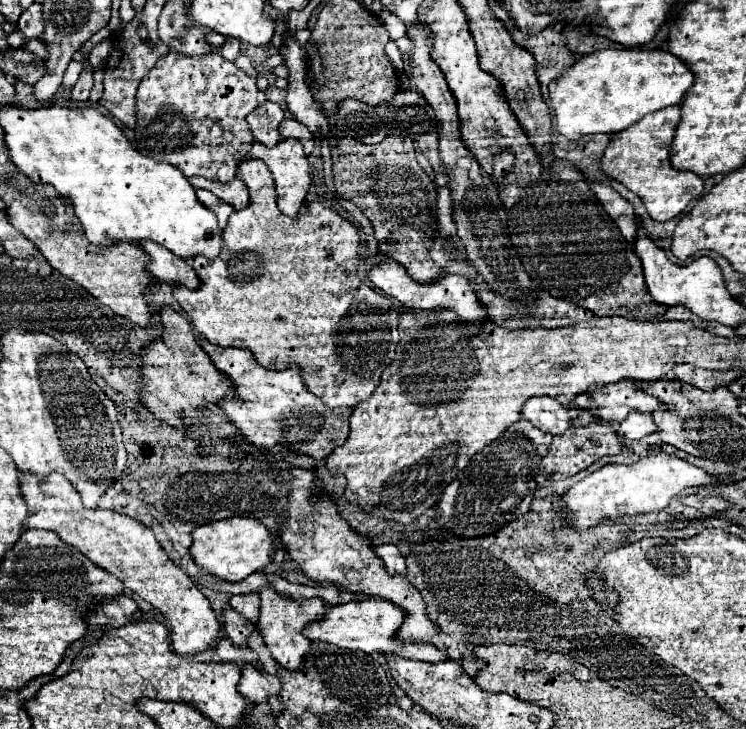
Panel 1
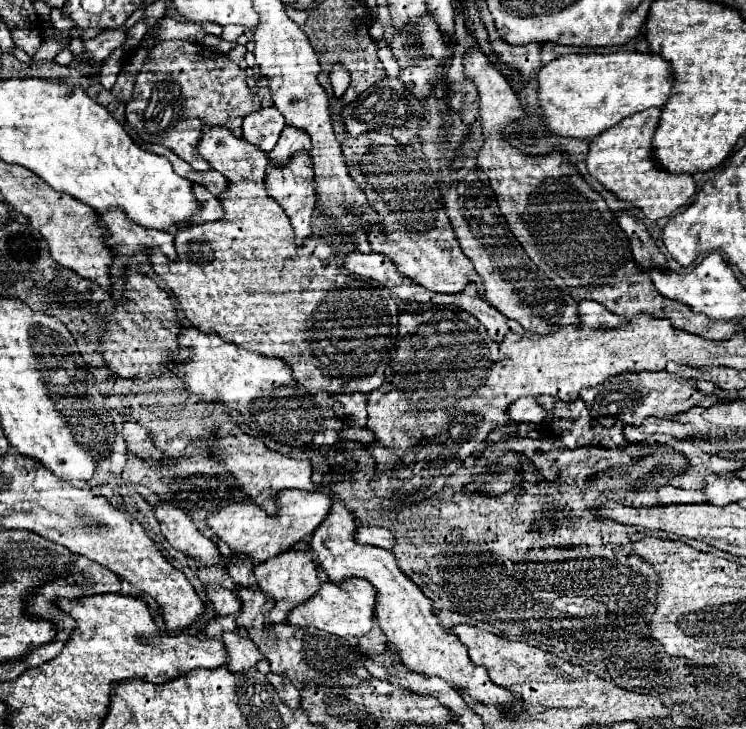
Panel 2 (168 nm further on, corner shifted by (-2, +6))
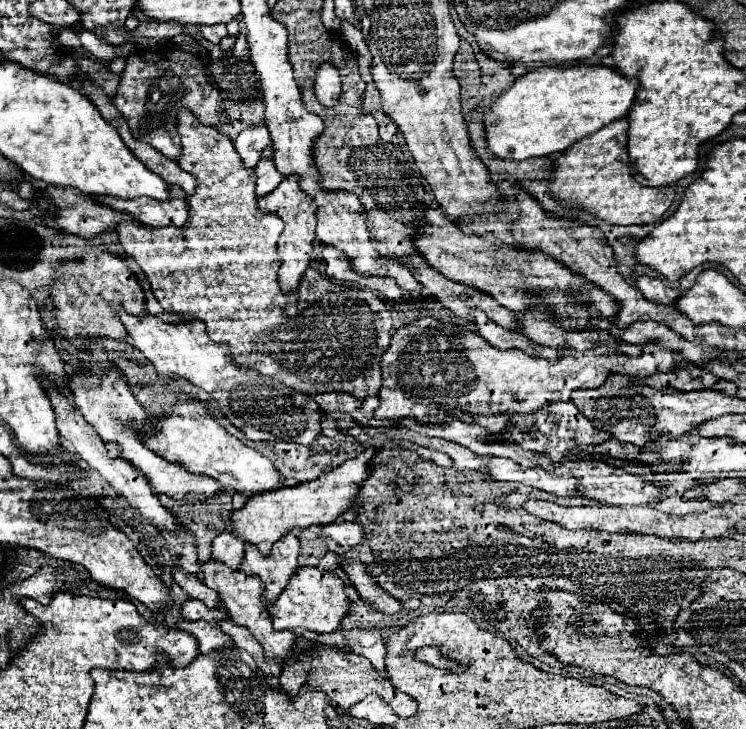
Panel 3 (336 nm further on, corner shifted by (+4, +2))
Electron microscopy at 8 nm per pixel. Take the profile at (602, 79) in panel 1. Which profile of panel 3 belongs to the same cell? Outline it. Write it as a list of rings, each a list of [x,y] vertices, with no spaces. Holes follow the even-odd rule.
[[[550,65],[532,69],[526,75],[518,77],[516,83],[498,97],[492,111],[484,115],[488,149],[502,159],[518,159],[518,161],[562,153],[570,145],[596,133],[604,125],[626,117],[636,99],[638,87],[640,81],[636,77],[626,77],[618,69],[606,65],[568,65],[568,67]]]

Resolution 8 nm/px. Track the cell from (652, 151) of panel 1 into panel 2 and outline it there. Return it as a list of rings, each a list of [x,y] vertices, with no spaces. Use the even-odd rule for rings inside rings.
[[[658,107],[626,117],[612,129],[594,137],[590,141],[586,155],[588,173],[598,183],[602,183],[610,193],[614,193],[620,201],[628,201],[632,207],[640,209],[650,221],[670,217],[696,193],[696,183],[692,175],[674,175],[654,165],[652,135],[658,127],[658,119],[660,119]]]

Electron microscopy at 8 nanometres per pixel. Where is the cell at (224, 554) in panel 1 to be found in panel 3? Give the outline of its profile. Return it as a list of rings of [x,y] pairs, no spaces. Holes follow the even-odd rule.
[[[368,447],[358,457],[348,459],[340,467],[326,471],[318,479],[306,481],[298,487],[284,487],[284,489],[252,495],[242,509],[230,513],[228,523],[232,527],[232,533],[238,539],[258,547],[258,551],[268,557],[272,553],[272,545],[284,535],[294,533],[298,529],[306,529],[310,525],[332,523],[340,513],[344,513],[350,507],[352,497],[356,495],[362,481],[368,477],[368,463],[372,461],[374,451],[376,451],[374,447]]]

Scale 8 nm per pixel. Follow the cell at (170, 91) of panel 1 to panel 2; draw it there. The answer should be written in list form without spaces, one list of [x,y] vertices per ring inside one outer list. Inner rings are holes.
[[[160,41],[152,47],[144,67],[152,67],[152,71],[142,71],[136,77],[132,99],[126,105],[126,121],[138,131],[142,141],[164,145],[190,165],[196,161],[192,165],[196,171],[210,169],[198,155],[202,123],[222,125],[234,135],[242,135],[242,119],[260,109],[260,97],[248,89],[246,73],[226,55],[192,49],[190,43],[182,41]]]

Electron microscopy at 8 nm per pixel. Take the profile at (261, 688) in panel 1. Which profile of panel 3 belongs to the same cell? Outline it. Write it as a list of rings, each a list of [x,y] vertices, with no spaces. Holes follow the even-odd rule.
[[[182,619],[182,621],[178,621],[178,627],[198,639],[200,653],[204,653],[204,655],[210,651],[216,651],[216,649],[224,649],[224,647],[232,649],[234,647],[234,641],[218,625],[208,625],[204,621],[188,623],[186,619]]]

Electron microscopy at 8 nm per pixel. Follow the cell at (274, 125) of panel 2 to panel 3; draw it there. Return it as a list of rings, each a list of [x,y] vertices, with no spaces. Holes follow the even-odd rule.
[[[254,125],[254,127],[244,129],[244,131],[236,137],[234,147],[236,147],[236,151],[240,153],[244,165],[254,167],[254,165],[260,161],[264,147],[268,147],[270,143],[272,143],[272,141],[270,141],[270,133],[268,133],[266,125]]]

